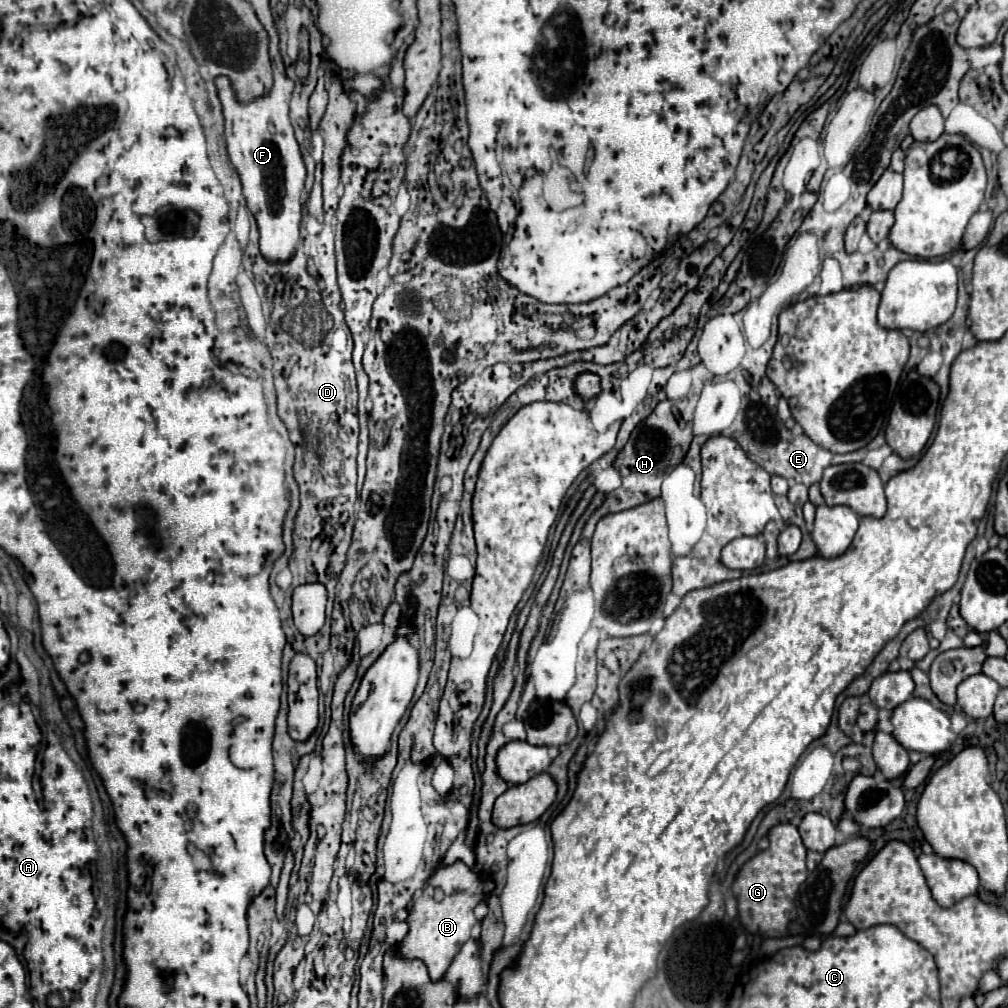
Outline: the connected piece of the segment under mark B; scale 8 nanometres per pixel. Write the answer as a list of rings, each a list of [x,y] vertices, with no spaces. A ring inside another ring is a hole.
[[[455,862],[447,868],[437,870],[409,910],[409,916],[405,920],[409,924],[409,932],[399,944],[399,954],[403,958],[423,960],[429,970],[429,978],[433,982],[441,980],[459,948],[469,940],[471,928],[477,922],[473,916],[473,908],[489,894],[489,888],[493,888],[493,884],[489,884],[489,880],[481,880],[481,876],[477,876],[463,862]],[[435,888],[441,888],[445,892],[443,902],[433,900]]]

